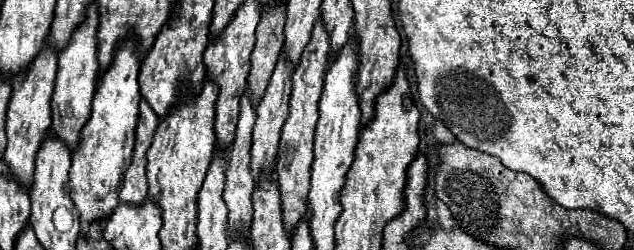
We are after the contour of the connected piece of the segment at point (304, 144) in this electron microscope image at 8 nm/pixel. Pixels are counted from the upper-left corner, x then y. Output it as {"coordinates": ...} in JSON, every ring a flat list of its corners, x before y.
{"coordinates":[[320,18,314,24,312,38,310,38,308,46,304,48,300,64,296,66,296,72,292,76,290,114,282,128,278,160,276,160,286,232,292,232,296,222,306,212,306,196,308,196,308,188,310,188,310,166,312,166,312,158,314,158,314,154,312,154,314,152,314,130,316,130,316,122,318,122,318,100,320,100,322,86,324,86,324,74,328,70,328,56,330,56,328,30,324,28,324,20]]}

